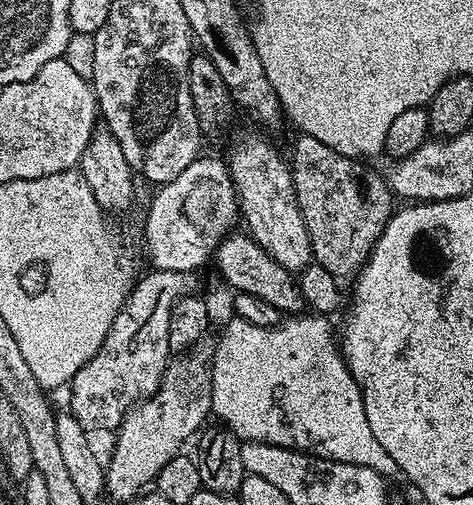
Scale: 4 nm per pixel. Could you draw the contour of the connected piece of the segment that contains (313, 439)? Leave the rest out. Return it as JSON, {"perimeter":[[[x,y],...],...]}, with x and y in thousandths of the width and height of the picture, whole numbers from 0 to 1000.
{"perimeter":[[[630,624],[619,632],[605,632],[586,648],[541,648],[522,644],[516,632],[495,628],[469,651],[469,669],[461,675],[461,685],[448,697],[448,798],[452,800],[448,818],[457,828],[471,834],[476,848],[484,855],[497,857],[512,873],[548,873],[569,881],[590,881],[603,889],[636,889],[641,897],[660,897],[668,905],[691,905],[698,913],[719,917],[753,917],[761,925],[786,925],[805,945],[837,949],[850,945],[850,929],[837,925],[837,909],[795,877],[795,861],[786,861],[786,846],[778,846],[778,830],[770,822],[770,790],[753,750],[742,743],[740,729],[732,725],[732,709],[717,697],[717,677],[706,675],[706,651],[698,646],[700,630],[689,624]]]}

